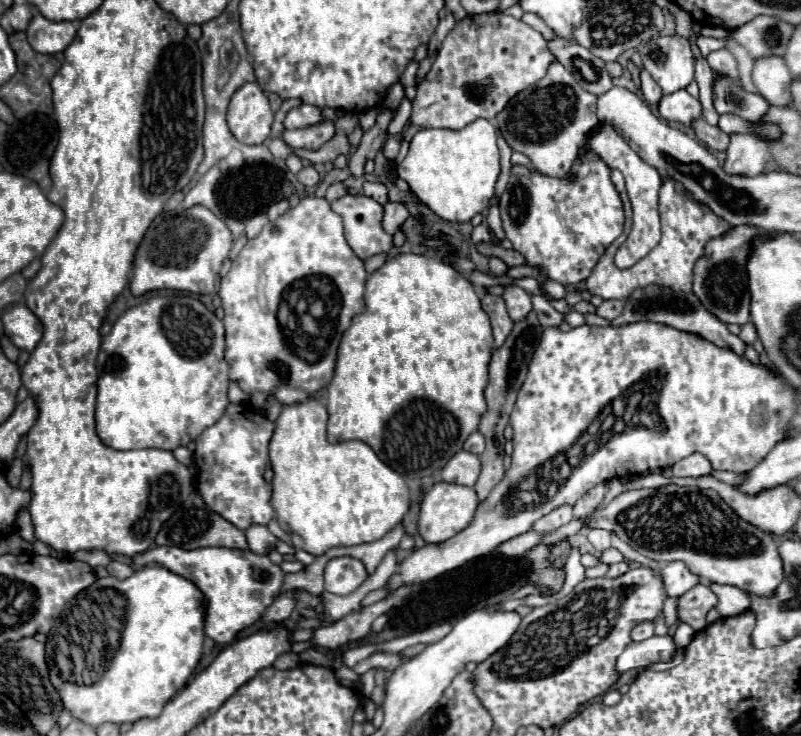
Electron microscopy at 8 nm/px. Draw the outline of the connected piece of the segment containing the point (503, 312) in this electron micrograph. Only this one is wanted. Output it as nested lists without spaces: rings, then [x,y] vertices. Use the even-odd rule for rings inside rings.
[[[485,294],[481,298],[481,304],[483,304],[483,310],[487,312],[487,316],[491,320],[491,328],[493,328],[493,336],[495,336],[495,346],[499,348],[505,342],[505,338],[509,336],[511,328],[513,328],[513,320],[509,318],[505,302],[503,302],[501,296]]]

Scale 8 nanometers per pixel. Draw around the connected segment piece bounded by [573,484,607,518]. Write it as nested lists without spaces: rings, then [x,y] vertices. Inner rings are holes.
[[[599,484],[599,486],[591,488],[583,498],[579,498],[573,504],[573,516],[575,518],[581,518],[581,516],[591,514],[601,504],[601,500],[603,500],[605,494],[607,494],[607,484]]]

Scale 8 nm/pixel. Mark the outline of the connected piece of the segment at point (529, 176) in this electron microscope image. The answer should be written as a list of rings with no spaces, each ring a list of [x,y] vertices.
[[[593,154],[579,156],[569,174],[575,174],[575,180],[567,178],[549,178],[525,166],[513,166],[511,178],[505,194],[499,200],[501,222],[505,236],[513,242],[513,248],[527,258],[529,266],[543,268],[551,280],[567,286],[587,280],[593,266],[597,264],[603,250],[623,232],[623,206],[615,186],[609,180],[609,168]]]

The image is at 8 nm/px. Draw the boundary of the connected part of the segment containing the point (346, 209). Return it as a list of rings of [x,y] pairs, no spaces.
[[[345,194],[343,198],[331,202],[331,208],[343,218],[345,238],[361,260],[391,250],[393,236],[381,228],[383,206],[379,202],[367,196]]]

